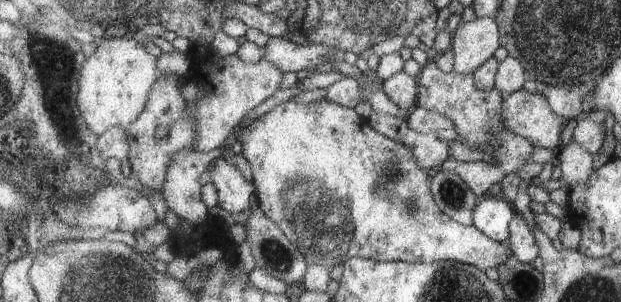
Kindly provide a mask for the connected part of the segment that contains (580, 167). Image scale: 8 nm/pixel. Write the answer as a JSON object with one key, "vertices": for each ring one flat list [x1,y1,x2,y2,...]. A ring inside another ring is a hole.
{"vertices":[[572,140,561,147,558,154,562,179,566,188,573,188,580,183,589,183,595,171,595,160,589,151]]}

